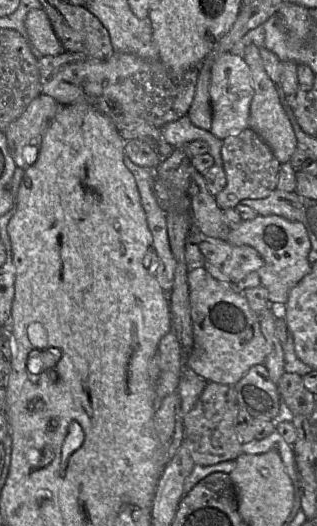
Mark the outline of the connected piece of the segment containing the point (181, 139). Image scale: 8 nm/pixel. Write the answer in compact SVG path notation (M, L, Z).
M185 115L180 119L170 122L161 128L165 141L174 148L185 147L194 140L203 140L209 146L209 153L218 166L223 166L222 146L223 141L214 136L210 131L196 127Z

